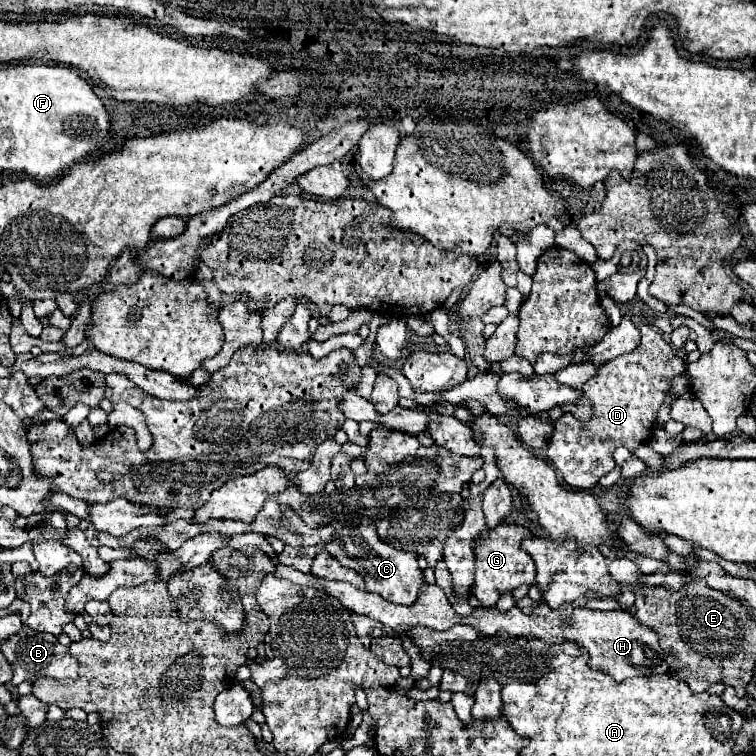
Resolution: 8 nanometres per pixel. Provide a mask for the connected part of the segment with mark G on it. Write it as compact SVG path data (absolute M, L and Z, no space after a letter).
M500 523L490 533L482 533L482 539L474 547L476 555L476 581L472 587L472 595L484 605L492 607L498 603L502 593L512 593L520 585L532 585L534 583L534 561L532 557L520 547L524 539L532 537L530 529L524 529L520 525Z

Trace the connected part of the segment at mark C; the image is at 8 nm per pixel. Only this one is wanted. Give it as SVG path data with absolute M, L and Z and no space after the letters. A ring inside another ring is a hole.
M280 505L282 511L282 523L296 535L300 535L302 539L302 547L310 547L310 545L322 545L328 553L332 553L332 557L350 569L356 569L360 575L364 575L368 591L370 593L378 593L384 599L392 601L392 603L402 603L402 605L412 605L418 597L418 589L424 583L424 575L418 569L416 563L416 553L412 551L400 551L394 549L390 545L386 545L378 533L376 533L376 525L344 525L344 523L326 523L326 525L318 525L318 527L310 527L302 521L302 517L286 507Z

